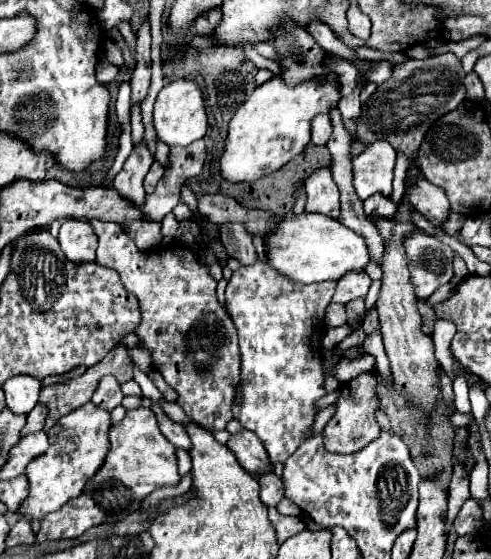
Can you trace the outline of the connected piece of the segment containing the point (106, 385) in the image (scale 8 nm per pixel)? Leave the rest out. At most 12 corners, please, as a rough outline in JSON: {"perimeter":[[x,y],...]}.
{"perimeter":[[108,375],[100,381],[92,403],[112,411],[124,399],[120,385]]}

